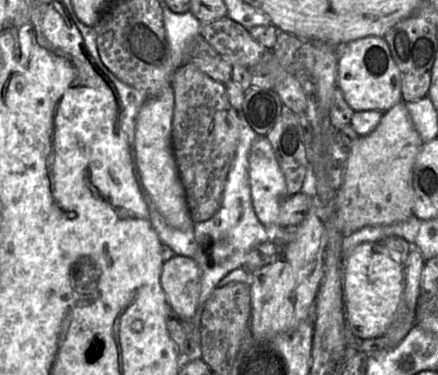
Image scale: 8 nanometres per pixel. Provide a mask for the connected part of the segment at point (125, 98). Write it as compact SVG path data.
M98 47L94 49L94 53L91 53L91 57L94 59L100 70L109 78L114 84L123 110L123 129L128 137L128 143L130 148L130 154L133 155L134 139L136 131L136 122L138 113L146 100L146 95L140 90L127 85L120 81L102 62Z

